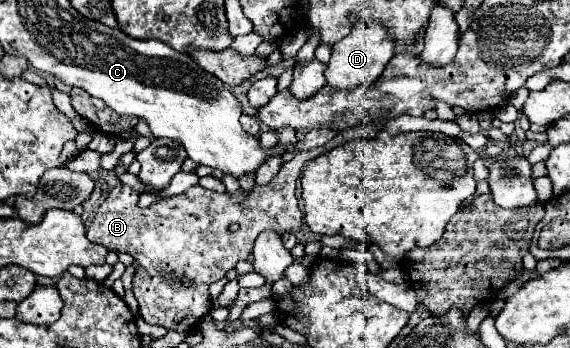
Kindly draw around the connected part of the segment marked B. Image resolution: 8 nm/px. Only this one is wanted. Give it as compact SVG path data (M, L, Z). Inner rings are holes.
M368 124L349 128L345 132L341 132L333 142L325 144L323 148L317 150L307 150L307 152L299 152L291 162L283 164L279 174L265 186L255 184L251 190L237 190L233 194L229 192L213 192L207 190L203 186L193 186L187 192L179 194L179 196L171 196L171 198L161 198L157 202L153 202L149 208L139 208L137 200L139 194L135 190L131 190L125 184L115 186L109 196L105 198L105 202L99 206L89 230L87 230L87 238L91 242L103 244L109 250L119 250L119 252L127 252L131 254L139 264L139 272L135 272L133 278L133 294L139 302L139 314L145 322L149 324L159 324L167 330L177 330L177 332L191 332L187 328L193 328L195 322L205 316L201 312L207 312L207 308L211 306L209 302L209 286L221 278L225 278L227 270L235 268L235 264L241 258L247 258L253 250L253 242L255 238L265 232L265 230L273 230L279 236L287 234L287 232L299 232L301 224L303 224L303 216L299 212L299 204L295 198L295 182L301 174L303 164L309 158L317 158L319 154L323 154L329 148L335 148L337 144L343 144L345 140L356 139L372 139L375 138L378 131L383 130L383 126L379 124ZM229 224L239 224L237 232L229 232Z

